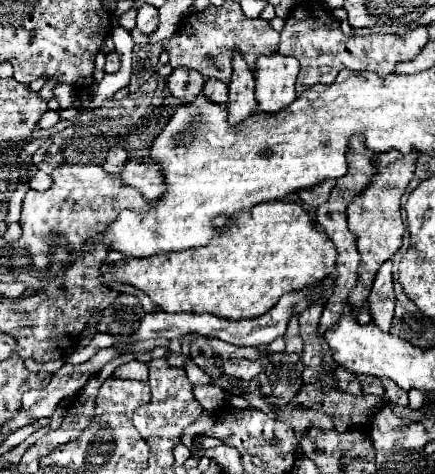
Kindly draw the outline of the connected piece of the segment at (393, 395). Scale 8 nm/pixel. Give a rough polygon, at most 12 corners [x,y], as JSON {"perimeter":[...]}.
{"perimeter":[[389,379],[383,381],[391,403],[407,405],[407,393]]}

